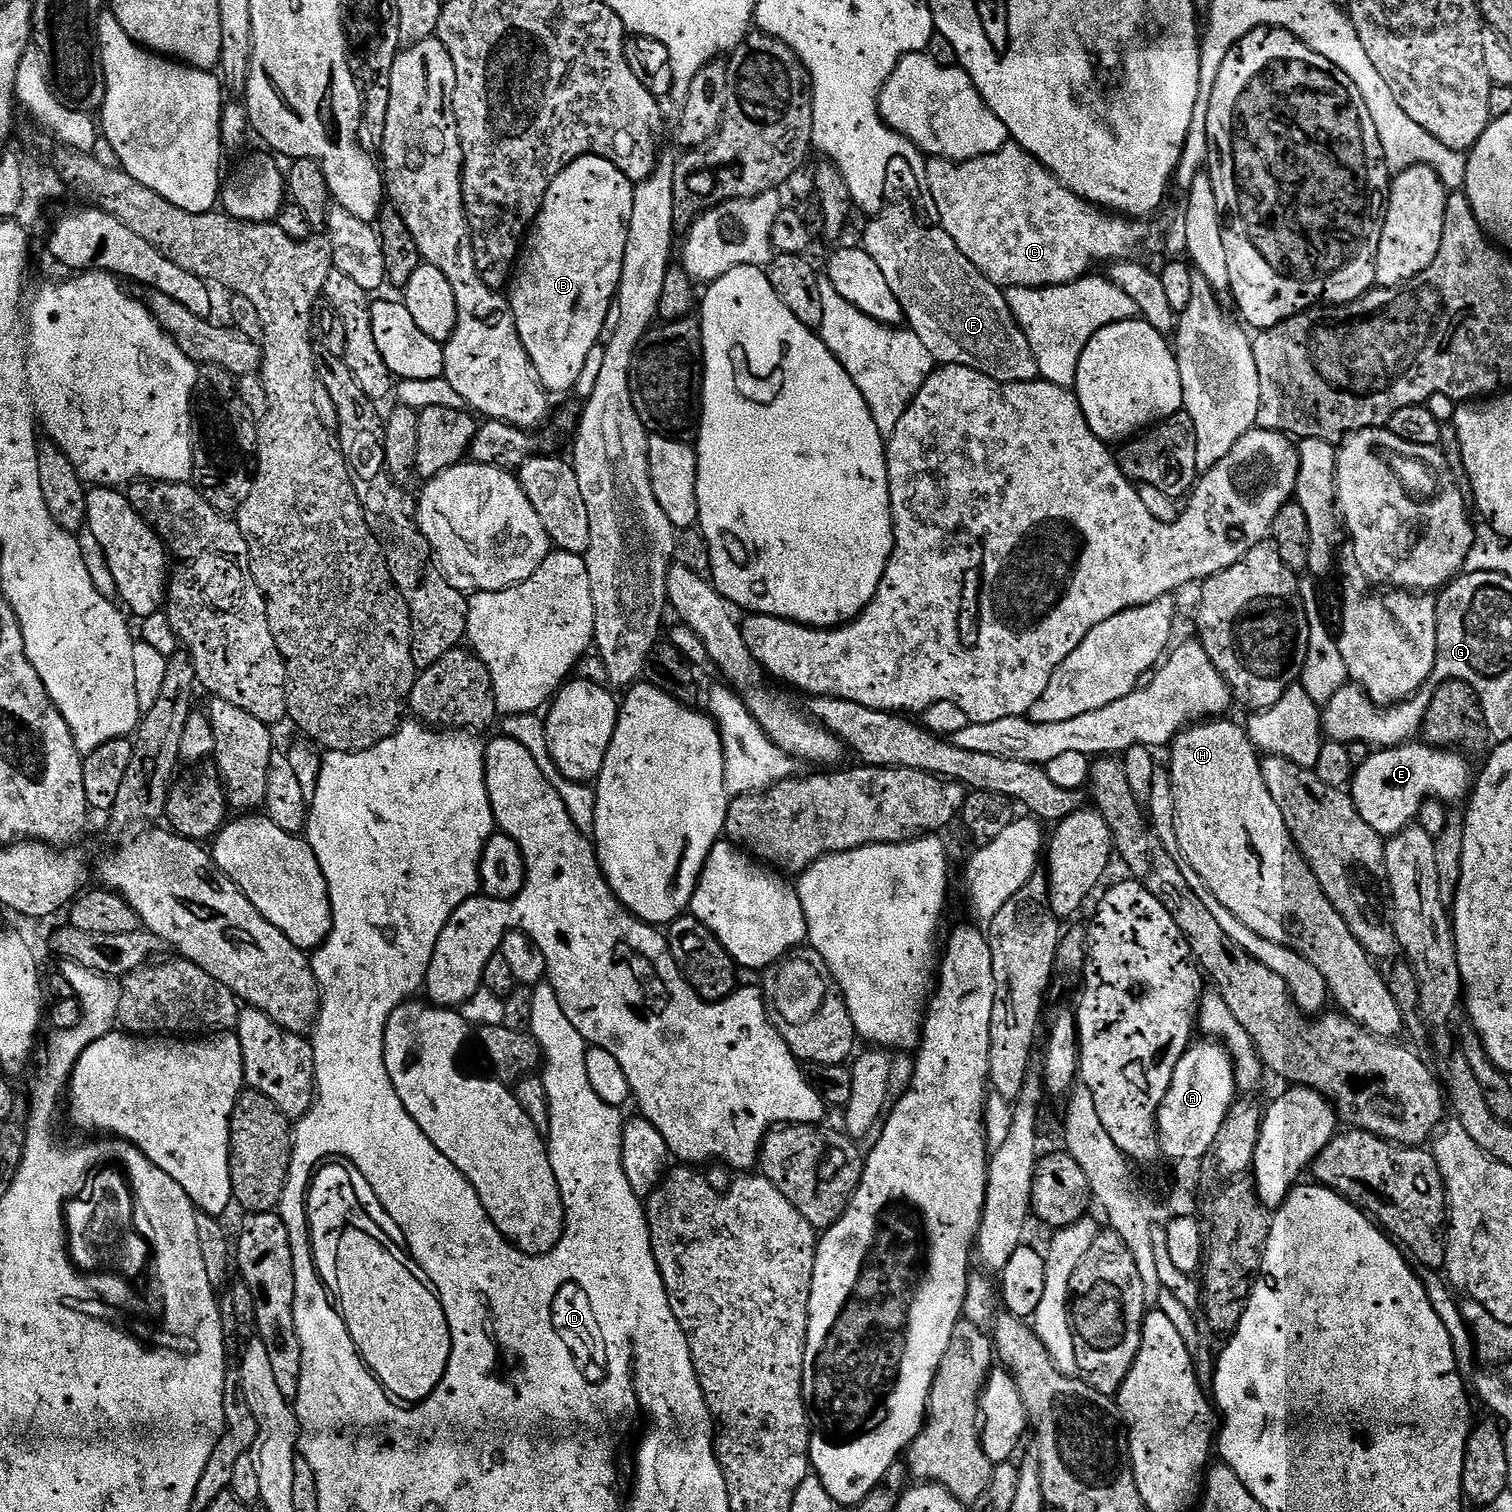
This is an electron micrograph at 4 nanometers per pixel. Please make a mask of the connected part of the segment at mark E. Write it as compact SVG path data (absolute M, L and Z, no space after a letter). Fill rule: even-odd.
M1405 742L1393 748L1379 749L1355 771L1350 795L1359 816L1364 818L1376 833L1387 838L1409 827L1419 817L1420 808L1427 799L1437 799L1444 804L1461 799L1462 802L1472 788L1472 773L1470 774L1466 760L1467 757L1459 751L1433 748L1424 742Z

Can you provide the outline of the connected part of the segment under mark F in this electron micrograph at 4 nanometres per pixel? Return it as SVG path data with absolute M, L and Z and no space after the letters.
M912 186L910 194L905 193L899 201L893 201L879 215L867 221L864 236L860 240L874 262L881 267L890 290L898 298L909 329L918 334L926 350L930 350L937 365L957 364L970 366L1003 384L1025 384L1040 375L1034 354L1025 332L1017 325L1010 310L1005 291L990 282L973 263L970 263L954 240L936 224L920 220L913 202L916 189Z

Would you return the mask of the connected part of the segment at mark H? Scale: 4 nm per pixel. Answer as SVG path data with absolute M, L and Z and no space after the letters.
M1212 718L1207 722L1197 722L1177 732L1176 739L1170 745L1170 751L1172 751L1172 757L1168 760L1166 771L1172 783L1172 797L1174 798L1174 834L1178 834L1178 846L1182 846L1182 854L1186 854L1186 862L1190 862L1190 866L1194 866L1194 870L1198 870L1202 882L1206 882L1208 889L1214 893L1214 898L1218 898L1218 902L1222 902L1222 906L1226 906L1226 910L1230 910L1230 914L1234 914L1234 918L1238 918L1238 922L1250 926L1250 930L1254 930L1259 936L1275 944L1286 946L1293 952L1297 952L1302 958L1312 961L1318 974L1322 974L1322 978L1326 978L1329 997L1340 1003L1338 1006L1343 1015L1349 1016L1351 1020L1355 1020L1357 1024L1361 1024L1375 1036L1399 1037L1399 1032L1404 1028L1406 1013L1400 1009L1394 994L1389 990L1385 973L1383 976L1376 969L1378 967L1377 961L1368 955L1367 950L1358 942L1358 938L1354 938L1354 934L1350 934L1350 926L1344 921L1342 914L1338 914L1338 910L1334 910L1334 906L1330 902L1330 898L1326 898L1318 878L1314 878L1303 854L1297 850L1295 842L1292 841L1290 830L1282 818L1282 810L1278 810L1278 802L1274 802L1274 798L1270 798L1270 790L1266 790L1266 778L1262 778L1262 770L1260 769L1261 757L1258 755L1258 749L1252 745L1252 740L1248 737L1247 731L1241 725L1239 728L1238 725L1231 724L1228 718Z

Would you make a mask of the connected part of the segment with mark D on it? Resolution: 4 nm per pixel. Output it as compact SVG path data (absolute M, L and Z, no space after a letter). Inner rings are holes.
M564 1280L564 1284L556 1284L552 1300L548 1300L548 1328L552 1328L552 1336L564 1344L564 1352L568 1352L568 1364L576 1368L576 1376L580 1376L588 1388L604 1388L604 1384L612 1380L612 1356L608 1356L604 1324L600 1324L600 1316L596 1316L596 1304L592 1304L592 1296L588 1296L588 1288L584 1288L580 1280Z

